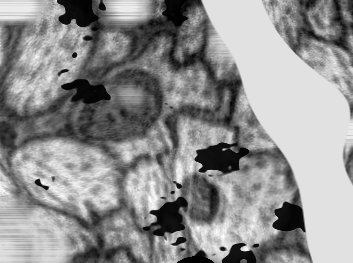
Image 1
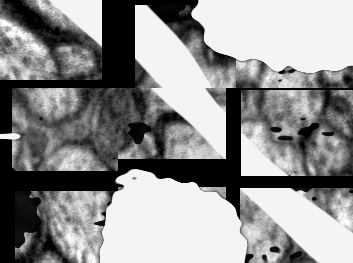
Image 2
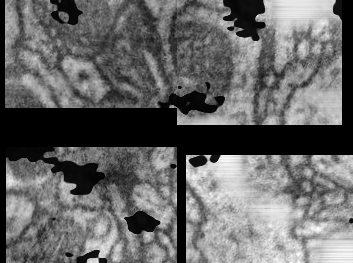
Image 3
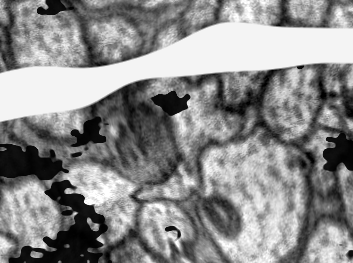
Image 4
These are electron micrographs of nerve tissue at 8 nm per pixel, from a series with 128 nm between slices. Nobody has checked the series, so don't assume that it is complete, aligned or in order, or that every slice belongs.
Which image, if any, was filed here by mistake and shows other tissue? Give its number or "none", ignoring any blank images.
3

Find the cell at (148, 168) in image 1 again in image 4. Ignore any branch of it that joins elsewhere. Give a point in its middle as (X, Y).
(165, 221)

